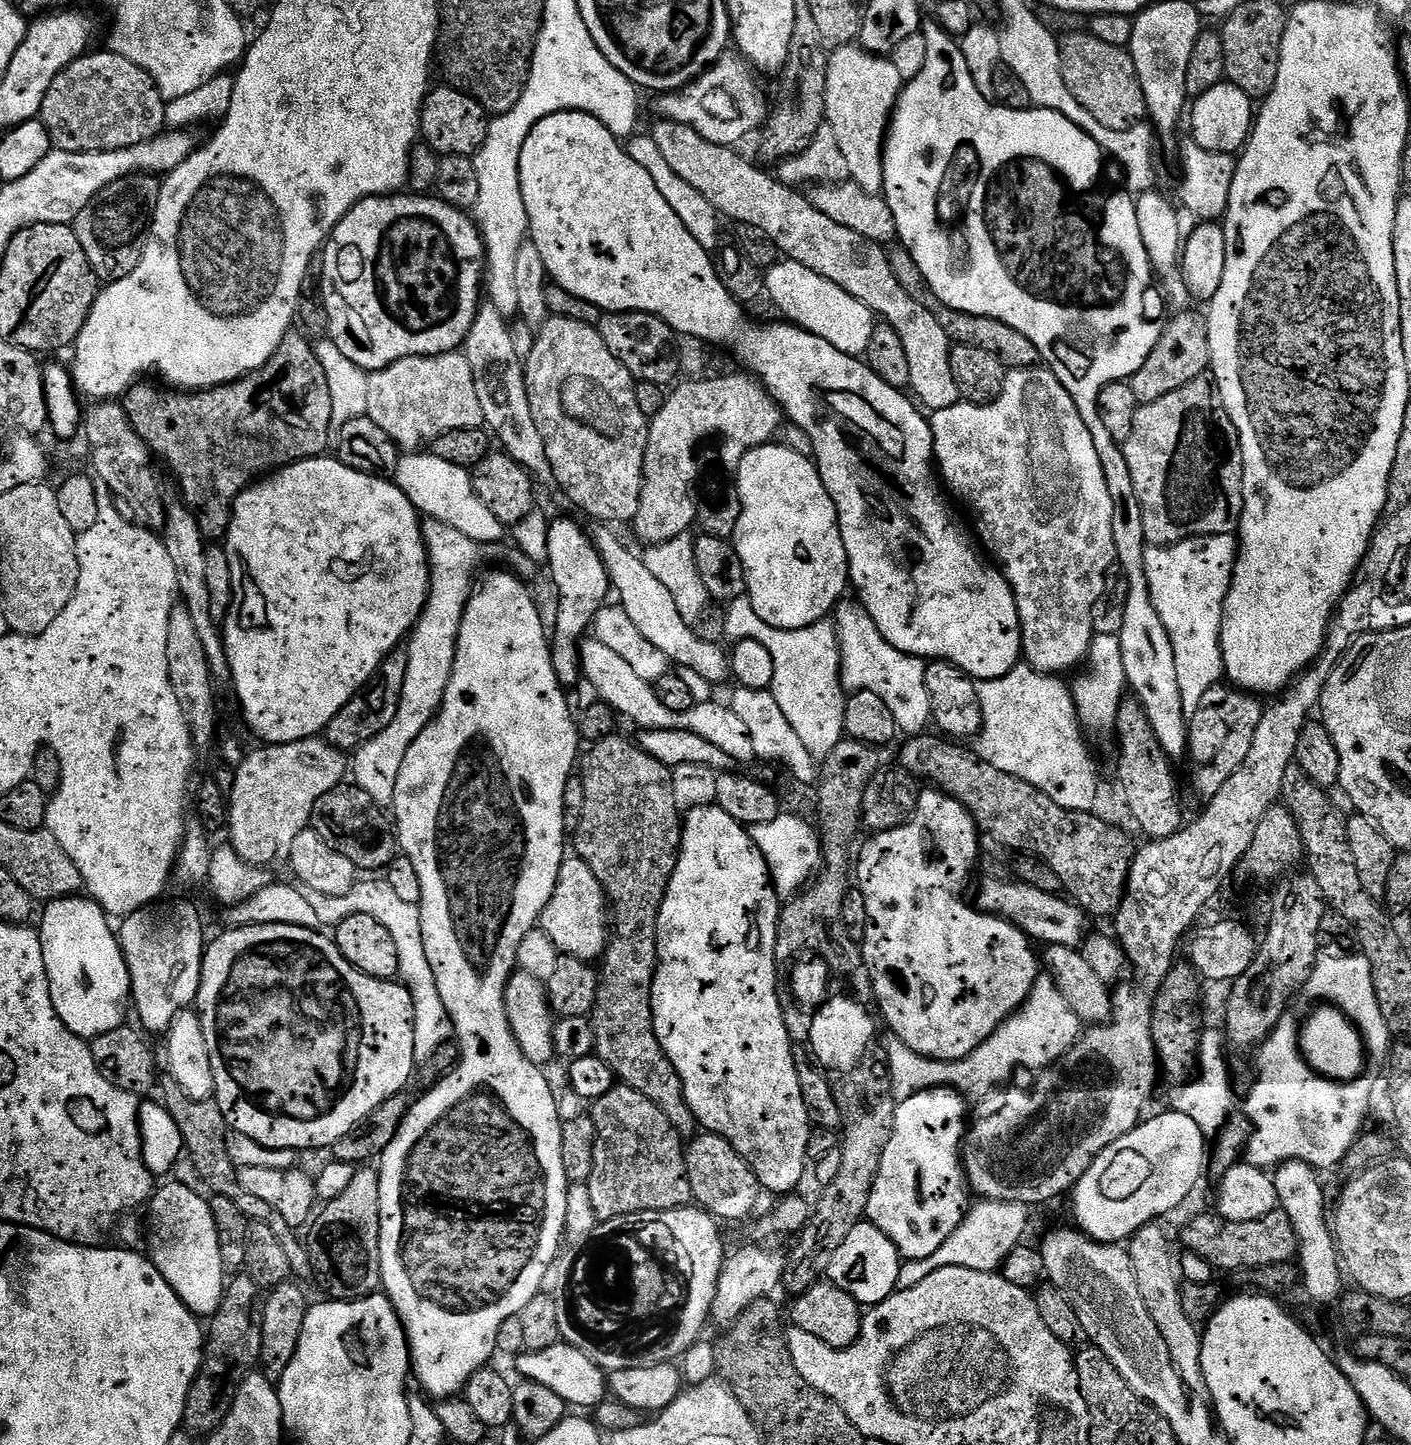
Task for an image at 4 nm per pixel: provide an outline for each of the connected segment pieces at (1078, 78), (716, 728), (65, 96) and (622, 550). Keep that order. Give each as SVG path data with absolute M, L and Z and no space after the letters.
M1070 32L1059 37L1059 57L1066 88L1108 130L1133 129L1147 119L1148 107L1131 53L1102 42L1091 32Z
M595 638L588 639L580 645L580 671L583 679L585 681L588 679L587 683L596 689L597 697L603 703L615 708L623 719L625 716L626 719L633 720L638 726L637 729L681 728L690 730L706 738L706 742L714 742L718 750L726 750L726 754L730 754L734 762L757 759L754 742L750 742L750 730L746 730L746 722L742 722L742 718L738 718L738 714L734 714L730 706L724 705L723 708L719 702L713 702L698 704L695 708L685 712L669 710L666 706L662 706L655 687L649 681L638 678L633 668L619 654L614 654L610 646L606 646L601 640Z
M107 50L89 51L79 56L54 82L50 82L50 90L46 90L46 98L42 98L39 120L44 123L52 139L52 147L58 152L109 152L122 150L130 146L138 146L142 142L152 140L165 131L165 101L158 90L156 80L146 74L134 62L122 58Z
M600 526L597 532L594 532L594 543L600 552L602 562L608 571L608 579L611 587L620 595L618 600L619 607L626 610L626 614L630 614L630 622L634 622L634 626L638 626L639 632L648 639L649 642L661 646L669 646L668 644L680 644L680 664L685 668L694 670L694 674L702 674L702 678L706 678L706 682L710 682L714 686L720 686L724 679L729 679L729 653L720 649L719 643L712 643L706 640L699 640L694 632L693 625L682 619L678 614L678 606L674 606L674 597L671 596L670 590L666 590L666 586L662 586L662 582L658 582L658 578L654 578L654 574L650 574L650 570L646 567L643 555L631 552L614 533L611 527Z

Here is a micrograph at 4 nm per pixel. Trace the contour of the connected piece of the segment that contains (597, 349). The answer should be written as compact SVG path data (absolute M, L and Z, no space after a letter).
M549 315L548 321L536 332L534 350L530 350L530 358L524 361L524 377L530 398L530 414L534 414L534 426L538 426L538 434L542 434L542 442L546 446L546 458L550 462L554 484L557 484L564 491L565 498L574 507L581 508L586 515L600 520L596 522L612 522L608 520L635 521L640 505L640 495L642 494L642 482L644 481L644 459L646 458L650 420L649 417L642 414L642 410L638 410L637 381L630 374L630 370L626 370L626 366L622 366L622 362L618 362L618 358L614 358L614 354L610 354L610 350L606 350L606 342L602 342L599 331L593 325L583 324L574 318Z

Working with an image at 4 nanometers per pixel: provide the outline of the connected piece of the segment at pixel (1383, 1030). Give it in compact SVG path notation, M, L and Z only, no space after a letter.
M1321 954L1316 957L1312 977L1308 979L1306 993L1312 1000L1320 999L1331 1007L1340 1009L1355 1024L1360 1035L1364 1037L1364 1047L1369 1061L1387 1061L1390 1055L1390 1033L1382 1010L1378 1010L1378 998L1374 994L1374 982L1370 962L1363 954Z

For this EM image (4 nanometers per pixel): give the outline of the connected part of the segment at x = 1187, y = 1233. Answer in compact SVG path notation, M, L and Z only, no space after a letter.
M1283 1210L1266 1214L1266 1218L1258 1218L1254 1222L1230 1222L1212 1216L1196 1216L1184 1228L1184 1244L1188 1247L1185 1249L1205 1260L1209 1269L1221 1268L1235 1274L1297 1259L1300 1239L1296 1237L1292 1219Z

